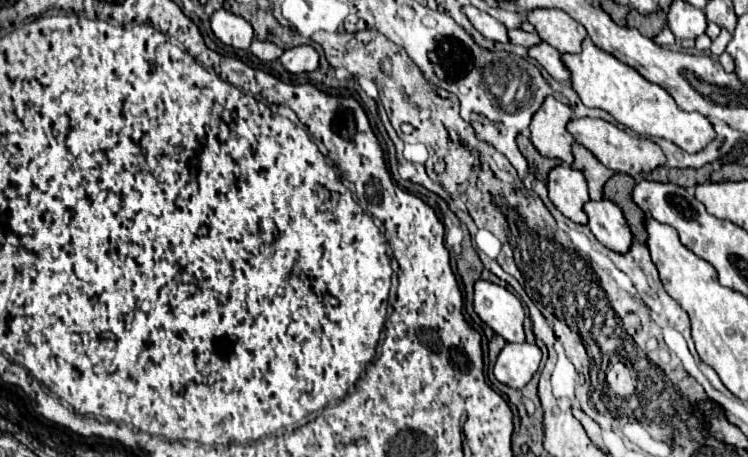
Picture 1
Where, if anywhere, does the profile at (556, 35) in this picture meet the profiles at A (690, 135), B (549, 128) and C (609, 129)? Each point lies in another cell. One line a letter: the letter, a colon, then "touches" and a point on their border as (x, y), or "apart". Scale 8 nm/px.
A: touches (579, 51)
B: apart
C: apart

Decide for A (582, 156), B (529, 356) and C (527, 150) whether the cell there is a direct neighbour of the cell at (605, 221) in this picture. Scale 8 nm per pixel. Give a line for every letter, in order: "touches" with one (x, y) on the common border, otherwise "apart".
A: touches (596, 200)
B: apart
C: apart

